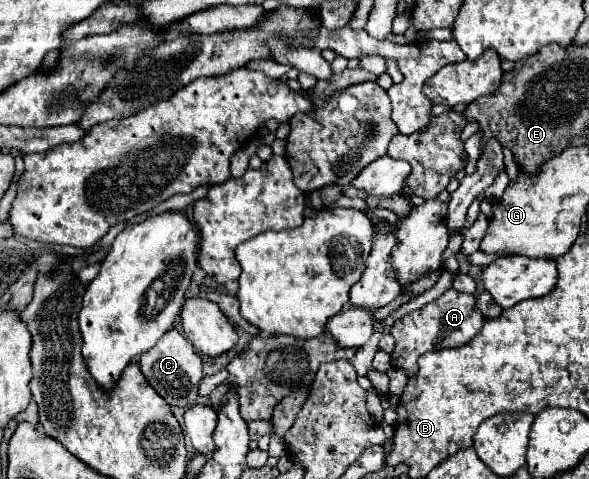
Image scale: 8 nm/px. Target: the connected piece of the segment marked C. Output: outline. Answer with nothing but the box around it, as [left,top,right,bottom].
[139,329,203,409]

